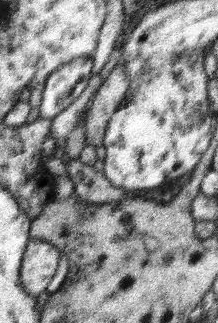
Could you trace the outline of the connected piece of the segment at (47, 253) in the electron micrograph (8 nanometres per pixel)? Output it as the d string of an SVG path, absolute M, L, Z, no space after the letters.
M32 240L26 251L22 278L31 295L41 295L53 283L61 265L61 250L47 240Z

